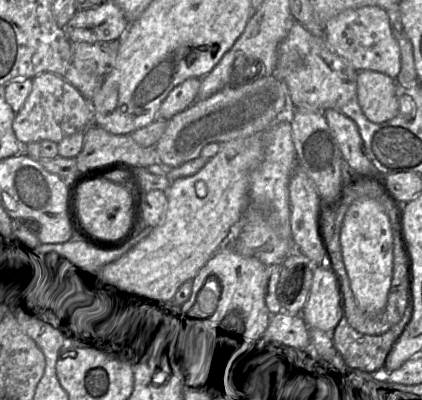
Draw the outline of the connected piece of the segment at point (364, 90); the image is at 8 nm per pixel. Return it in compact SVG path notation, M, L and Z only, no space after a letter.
M361 70L357 74L357 97L366 118L384 123L397 116L397 82L384 73Z

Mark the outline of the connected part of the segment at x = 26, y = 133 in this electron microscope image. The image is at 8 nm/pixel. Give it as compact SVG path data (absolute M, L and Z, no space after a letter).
M44 72L32 78L32 89L22 108L16 113L12 128L24 145L50 140L59 143L66 136L84 132L93 124L92 103L61 76Z

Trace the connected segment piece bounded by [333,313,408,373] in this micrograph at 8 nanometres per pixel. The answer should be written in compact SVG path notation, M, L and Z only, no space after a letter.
M404 313L400 322L382 334L363 334L349 324L344 315L333 330L336 345L353 370L369 373L387 372L386 360L395 342L406 328Z

